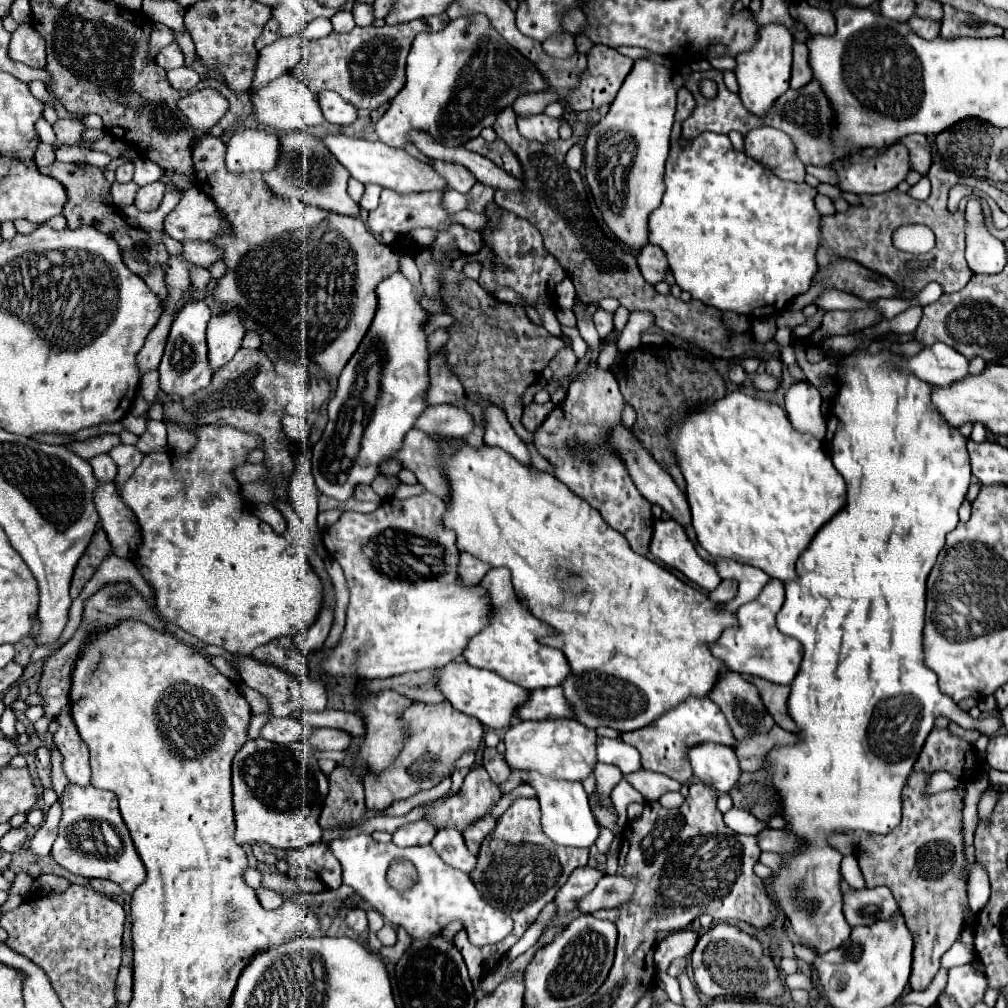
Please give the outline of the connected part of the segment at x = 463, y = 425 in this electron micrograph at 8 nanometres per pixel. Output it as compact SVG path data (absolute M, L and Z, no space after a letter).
M432 405L428 407L428 411L424 411L424 415L420 415L420 419L416 421L416 427L428 435L442 433L442 435L460 439L460 437L470 435L476 429L476 421L462 407Z

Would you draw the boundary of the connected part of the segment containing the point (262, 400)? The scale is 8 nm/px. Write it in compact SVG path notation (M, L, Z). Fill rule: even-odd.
M240 349L230 363L220 367L220 371L214 371L210 385L178 403L172 403L164 407L164 417L170 421L186 423L186 425L204 425L204 423L230 423L236 429L244 431L256 431L264 439L264 453L270 473L266 479L276 481L276 475L290 477L294 469L294 457L290 447L286 445L286 435L282 431L280 419L284 415L284 405L288 403L290 385L284 377L278 377L274 371L272 361L266 357L260 349Z

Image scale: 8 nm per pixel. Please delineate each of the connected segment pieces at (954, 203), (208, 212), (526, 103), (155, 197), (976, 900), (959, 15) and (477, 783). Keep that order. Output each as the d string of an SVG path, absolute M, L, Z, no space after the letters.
M956 185L952 187L952 191L949 192L948 197L948 210L950 212L955 212L958 209L958 205L964 197L968 195L973 195L974 189L972 187L964 187L964 185Z
M196 187L188 189L176 209L166 215L164 229L180 243L190 239L208 241L212 235L228 233L228 225L220 223L220 213L216 211L212 199Z
M544 91L540 95L522 95L520 99L516 99L512 109L516 115L534 115L542 113L550 101L558 101L558 95L552 91Z
M156 181L156 183L152 183L152 185L140 187L134 205L136 205L140 211L154 211L154 209L160 207L162 197L164 197L164 183L162 183L162 181Z
M972 863L970 879L968 879L968 899L970 899L970 911L980 913L988 899L990 899L990 885L988 885L988 873L978 867L978 863Z
M944 5L944 17L942 17L942 29L940 37L944 39L958 39L958 37L1000 37L1002 27L984 23L976 19L976 15L968 15L962 11L952 9L950 5Z
M476 767L466 775L464 785L456 795L444 801L430 801L430 811L424 819L436 823L438 829L452 825L462 831L468 823L484 817L500 797L500 787L488 779L484 767Z

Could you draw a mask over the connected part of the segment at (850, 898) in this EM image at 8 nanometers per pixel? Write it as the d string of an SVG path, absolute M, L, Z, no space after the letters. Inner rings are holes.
M888 887L864 889L864 891L846 891L844 893L844 917L850 927L872 925L876 921L890 919L896 911L900 911L894 895Z

